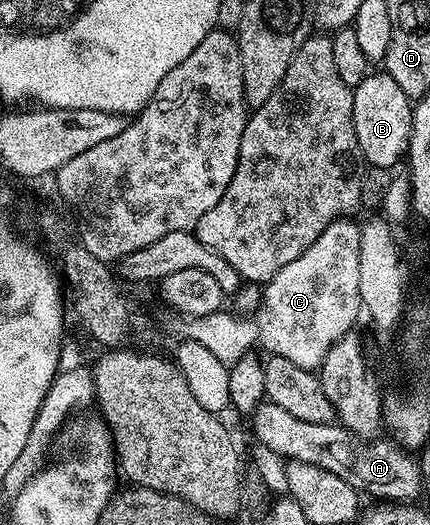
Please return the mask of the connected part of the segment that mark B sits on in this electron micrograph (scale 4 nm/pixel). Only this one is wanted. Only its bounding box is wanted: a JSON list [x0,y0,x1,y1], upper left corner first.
[353,73,413,167]

